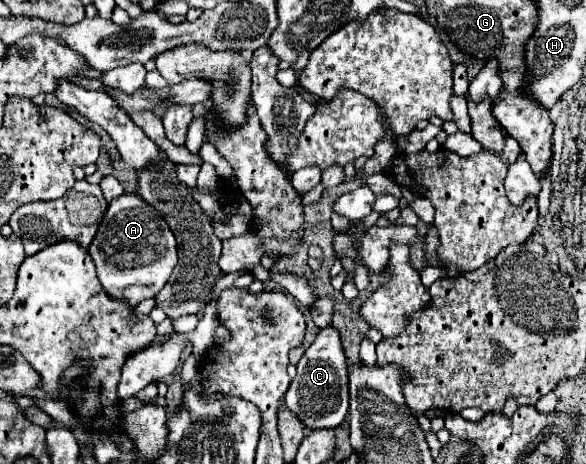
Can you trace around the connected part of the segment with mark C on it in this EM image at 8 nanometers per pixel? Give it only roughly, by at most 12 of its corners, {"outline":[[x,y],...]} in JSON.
{"outline":[[328,325],[298,361],[286,407],[308,429],[348,413],[348,365]]}

